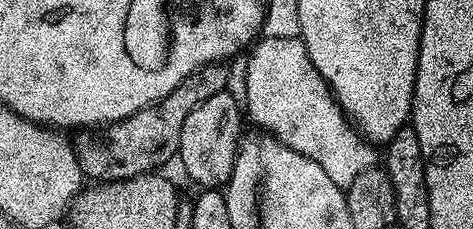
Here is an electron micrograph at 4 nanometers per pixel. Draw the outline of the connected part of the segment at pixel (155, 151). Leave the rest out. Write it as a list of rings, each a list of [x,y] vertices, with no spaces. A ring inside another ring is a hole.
[[[220,62],[217,64],[207,64],[204,68],[198,68],[196,72],[189,74],[184,78],[181,83],[173,89],[173,91],[167,95],[163,100],[159,100],[155,104],[151,104],[148,108],[142,108],[137,110],[131,116],[126,116],[124,120],[118,120],[113,122],[110,126],[104,127],[102,130],[95,130],[92,136],[83,136],[79,140],[79,146],[77,145],[77,157],[79,159],[80,170],[82,170],[84,177],[91,182],[110,182],[113,180],[128,180],[134,176],[145,176],[154,173],[162,164],[167,164],[170,160],[174,161],[179,155],[179,147],[181,146],[181,126],[185,126],[185,118],[189,118],[189,114],[193,114],[193,110],[197,106],[201,106],[201,102],[205,102],[205,98],[213,98],[213,94],[221,94],[227,90],[227,69],[228,65],[226,63]]]

